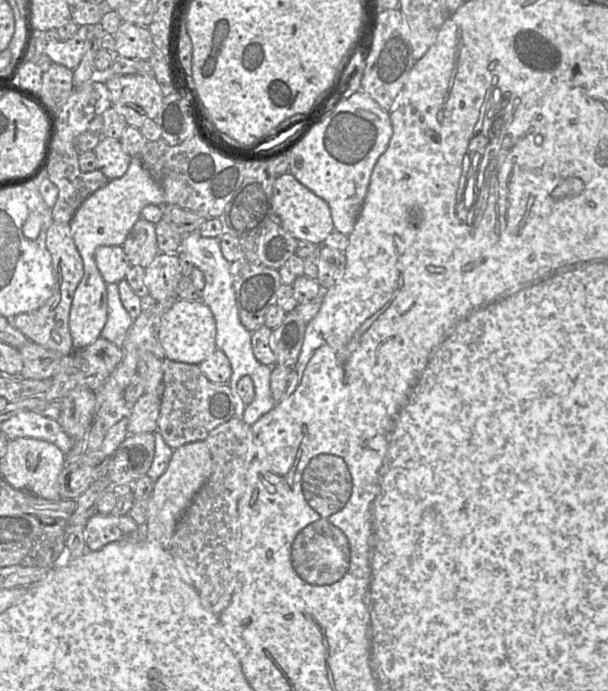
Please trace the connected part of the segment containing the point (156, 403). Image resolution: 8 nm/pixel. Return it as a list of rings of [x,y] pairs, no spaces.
[[[145,393],[133,405],[128,422],[129,434],[154,433],[160,412],[160,396]]]

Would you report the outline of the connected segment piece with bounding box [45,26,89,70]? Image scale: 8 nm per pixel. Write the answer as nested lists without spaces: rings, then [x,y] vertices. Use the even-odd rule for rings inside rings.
[[[79,26],[78,31],[71,39],[46,44],[45,54],[51,58],[53,63],[74,70],[85,54],[88,32],[88,27]]]

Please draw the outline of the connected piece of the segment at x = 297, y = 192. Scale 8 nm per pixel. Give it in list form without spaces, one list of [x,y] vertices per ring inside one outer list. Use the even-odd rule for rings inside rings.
[[[290,172],[276,177],[271,197],[271,207],[273,215],[282,227],[297,240],[323,244],[328,235],[335,230],[331,210],[327,202],[299,182]]]

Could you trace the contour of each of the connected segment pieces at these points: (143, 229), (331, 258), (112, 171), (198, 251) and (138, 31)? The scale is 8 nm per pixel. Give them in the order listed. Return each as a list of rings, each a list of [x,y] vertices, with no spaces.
[[[144,218],[135,223],[122,244],[131,265],[146,268],[160,253],[155,230],[155,224]]]
[[[325,245],[320,246],[316,281],[322,291],[328,290],[337,284],[343,278],[346,267],[346,251],[340,251]]]
[[[102,137],[94,149],[97,169],[109,180],[122,177],[132,157],[124,150],[119,139]]]
[[[199,231],[184,235],[179,246],[179,253],[185,253],[193,265],[200,269],[205,276],[201,301],[210,308],[216,321],[216,347],[225,353],[231,364],[232,374],[228,385],[232,395],[238,394],[237,383],[241,377],[249,376],[253,381],[254,399],[245,406],[242,417],[246,424],[252,425],[276,405],[270,388],[272,367],[263,365],[256,359],[251,345],[252,332],[248,331],[240,321],[230,274],[231,263],[224,258],[221,252],[219,238],[204,237],[199,234]]]
[[[122,22],[114,36],[116,40],[116,52],[111,52],[114,55],[148,61],[154,53],[154,43],[148,27]]]

